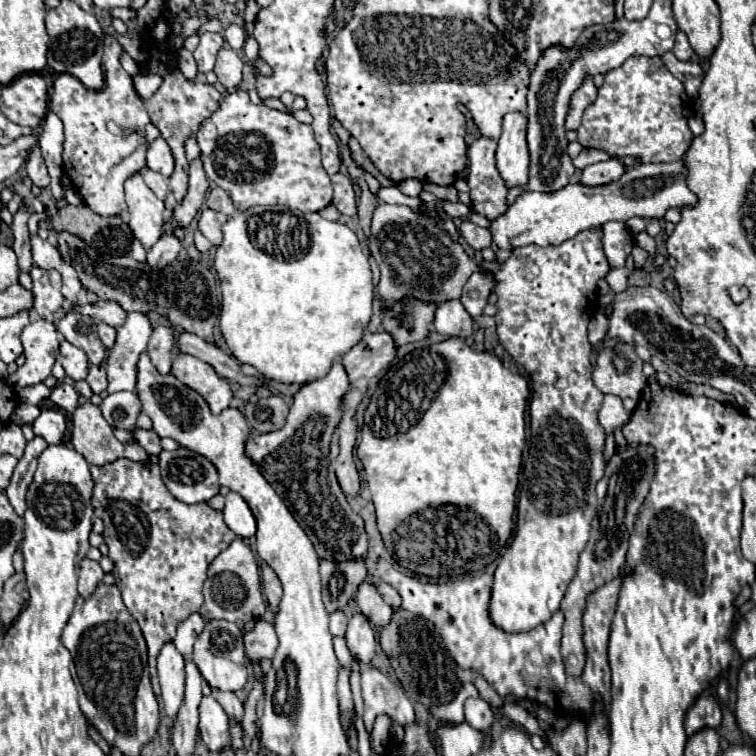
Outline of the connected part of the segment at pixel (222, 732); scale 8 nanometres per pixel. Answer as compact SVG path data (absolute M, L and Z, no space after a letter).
M203 696L199 704L199 732L211 752L221 752L229 746L229 718L213 696Z

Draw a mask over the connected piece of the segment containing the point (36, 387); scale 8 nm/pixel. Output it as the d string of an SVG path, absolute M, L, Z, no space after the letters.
M33 384L33 386L25 386L19 392L19 398L25 404L41 404L43 400L49 398L49 394L51 394L51 390L45 384Z

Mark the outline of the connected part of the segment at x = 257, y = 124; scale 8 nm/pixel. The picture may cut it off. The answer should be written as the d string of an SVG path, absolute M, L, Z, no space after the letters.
M235 90L221 100L219 110L201 124L197 142L209 182L221 186L239 212L255 204L281 204L309 214L333 200L331 180L323 170L311 126L297 122L289 112L253 104L245 90Z

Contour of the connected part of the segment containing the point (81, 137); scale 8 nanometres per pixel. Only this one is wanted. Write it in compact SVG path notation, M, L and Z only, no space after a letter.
M107 36L105 38L105 54L103 54L103 72L105 72L105 84L101 90L91 90L83 86L75 76L71 74L59 74L53 84L53 94L49 108L55 112L63 126L65 126L65 150L63 150L63 174L71 180L73 188L83 196L85 204L99 216L119 216L127 210L125 198L123 198L123 182L133 174L139 172L145 166L145 124L149 124L147 110L135 92L133 78L123 70L119 56L123 52L123 46L117 42L117 38Z

